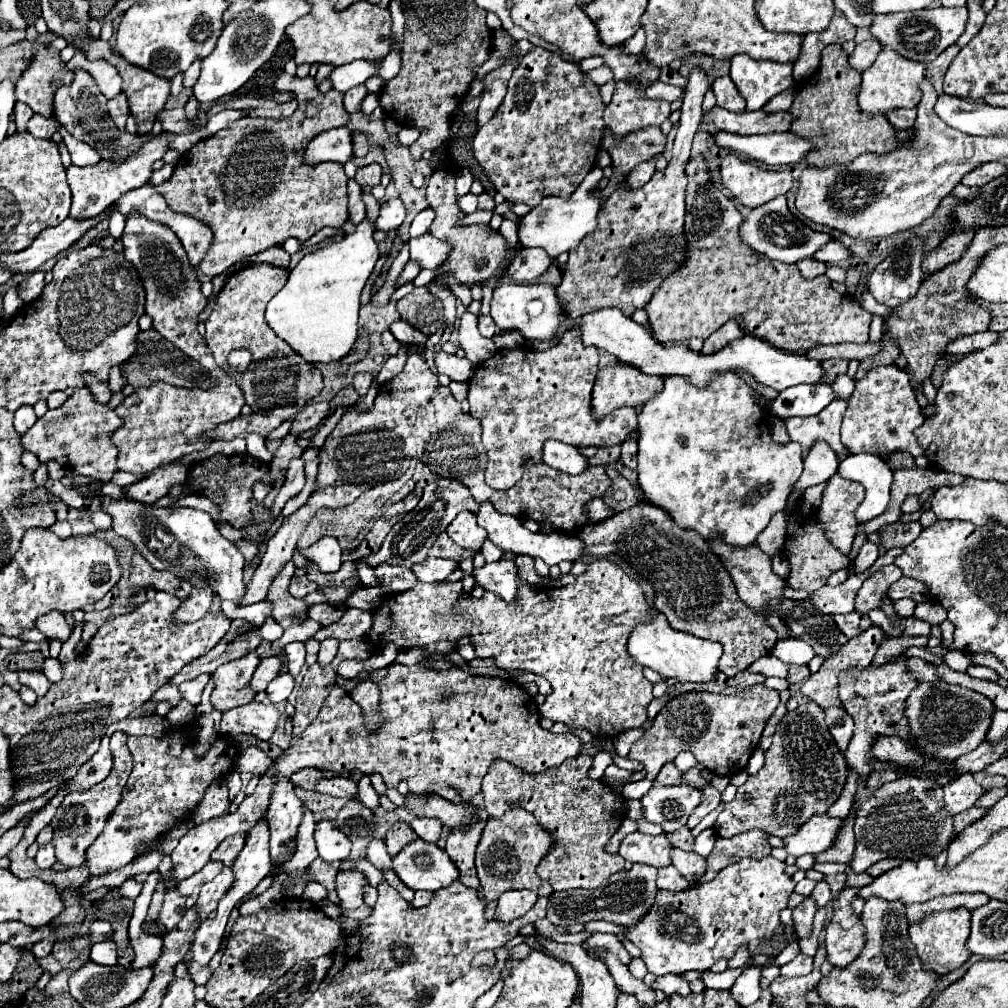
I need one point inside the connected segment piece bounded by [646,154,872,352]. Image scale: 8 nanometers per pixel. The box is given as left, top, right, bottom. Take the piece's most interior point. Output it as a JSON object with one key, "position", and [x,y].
{"position":[723,279]}

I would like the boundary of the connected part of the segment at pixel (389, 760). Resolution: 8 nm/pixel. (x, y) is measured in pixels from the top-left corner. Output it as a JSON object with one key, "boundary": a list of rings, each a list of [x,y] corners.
{"boundary":[[[398,662],[388,666],[386,678],[378,682],[382,688],[382,728],[380,730],[366,730],[364,720],[360,718],[360,706],[356,704],[349,694],[342,694],[342,688],[334,686],[324,700],[322,710],[318,712],[316,720],[306,728],[306,732],[300,738],[292,738],[290,746],[282,752],[280,758],[270,766],[270,770],[260,778],[254,794],[246,796],[244,802],[238,806],[238,810],[228,816],[220,816],[216,820],[208,820],[204,824],[192,826],[174,848],[172,856],[172,876],[170,882],[178,884],[184,878],[190,878],[196,874],[208,860],[212,850],[218,848],[218,844],[236,834],[246,834],[260,816],[268,812],[268,800],[272,796],[272,780],[286,778],[290,780],[292,772],[298,772],[300,768],[320,768],[320,770],[332,770],[332,772],[352,772],[360,770],[364,774],[380,774],[388,788],[396,788],[402,780],[408,782],[408,790],[412,794],[420,792],[436,792],[444,796],[446,800],[460,802],[460,800],[472,800],[474,794],[480,792],[480,784],[492,762],[506,760],[514,764],[516,768],[522,768],[524,772],[544,772],[546,768],[560,766],[566,758],[574,758],[580,754],[582,742],[574,734],[552,734],[548,730],[542,730],[538,724],[536,714],[536,702],[534,698],[514,680],[504,678],[482,678],[466,674],[460,668],[452,670],[432,670],[422,664],[416,666],[402,666]]]}

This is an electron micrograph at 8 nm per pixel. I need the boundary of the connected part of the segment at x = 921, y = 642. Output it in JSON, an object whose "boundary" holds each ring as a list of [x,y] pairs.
{"boundary":[[[900,636],[900,638],[886,638],[882,642],[882,648],[876,652],[876,662],[872,664],[874,668],[888,664],[888,656],[890,658],[898,658],[902,656],[908,648],[912,646],[926,646],[928,638],[926,636]]]}

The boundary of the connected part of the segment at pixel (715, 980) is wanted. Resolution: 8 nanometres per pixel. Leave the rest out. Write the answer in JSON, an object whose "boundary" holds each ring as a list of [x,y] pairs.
{"boundary":[[[743,965],[737,969],[727,969],[722,973],[713,973],[710,970],[706,971],[701,979],[703,980],[706,988],[713,988],[719,990],[729,990],[736,979],[743,972],[744,967],[749,968],[752,965]]]}

